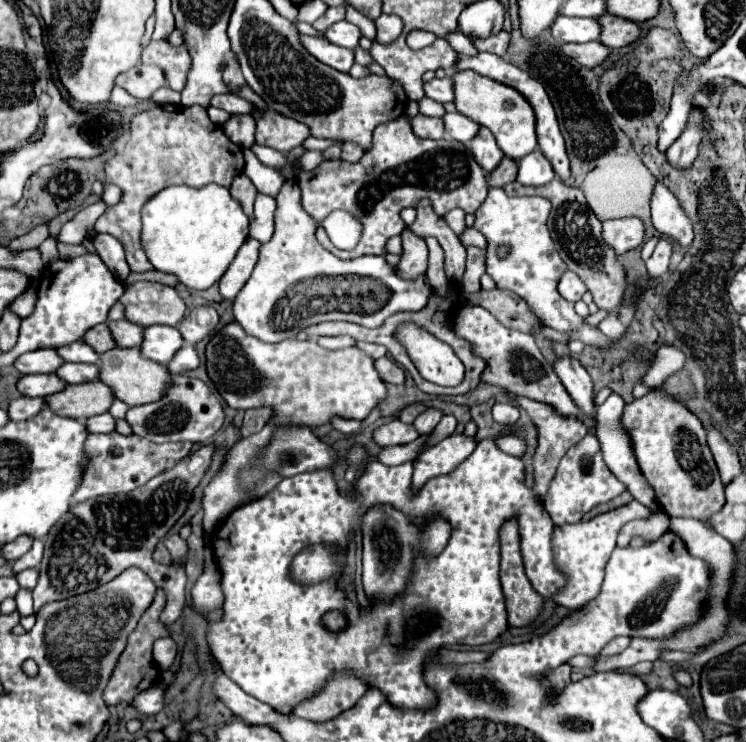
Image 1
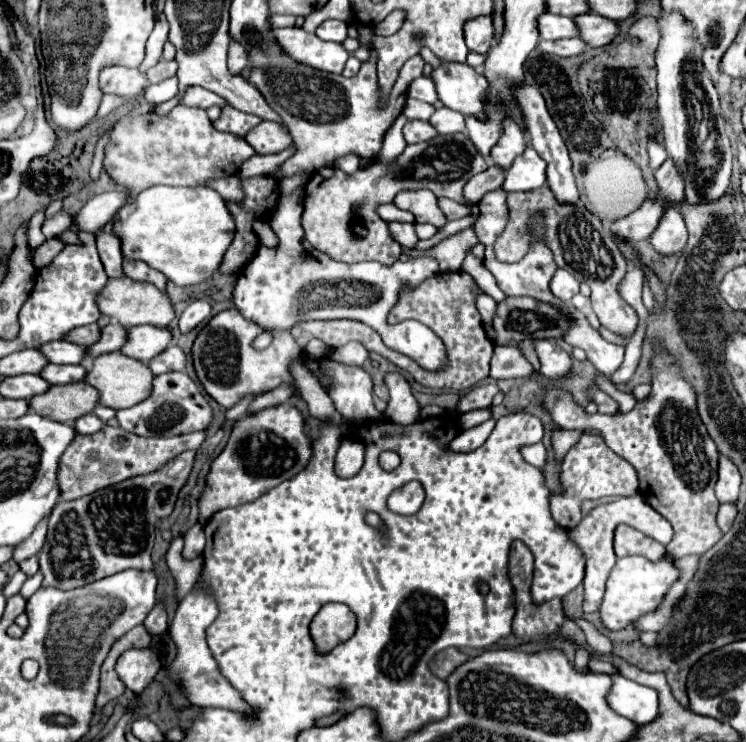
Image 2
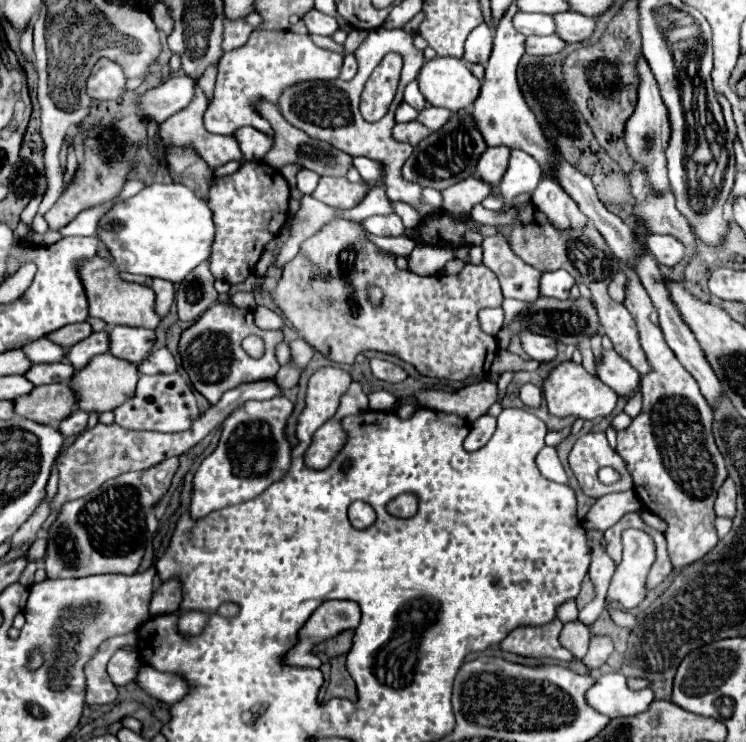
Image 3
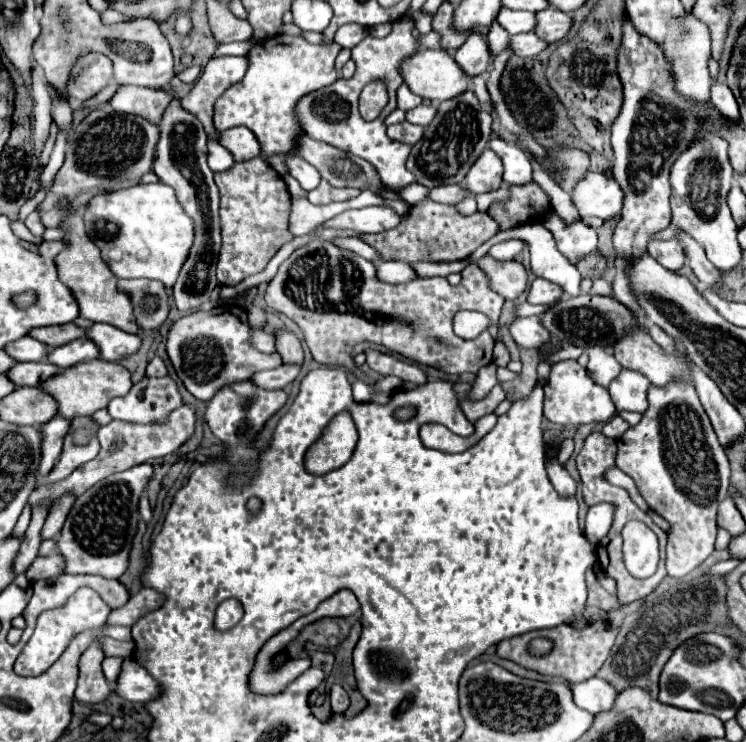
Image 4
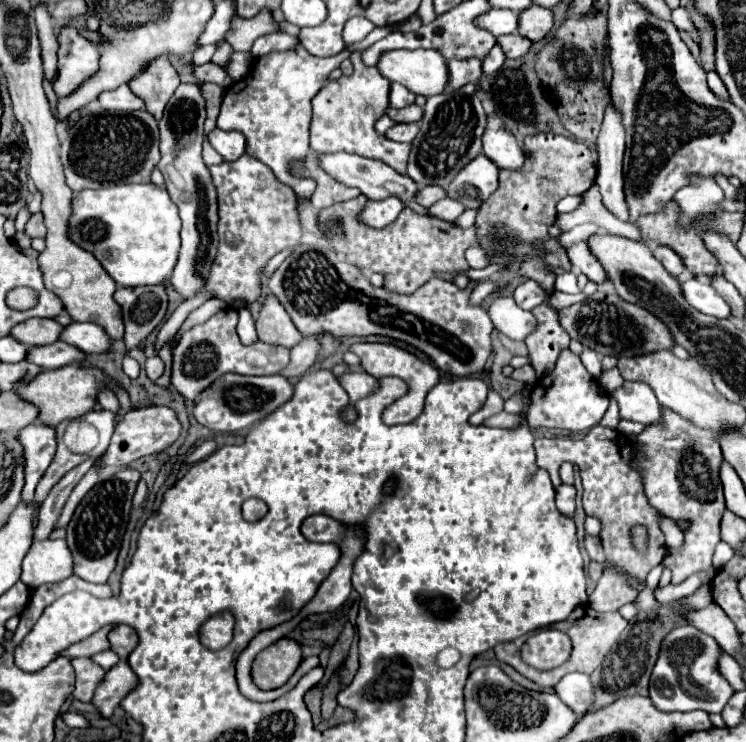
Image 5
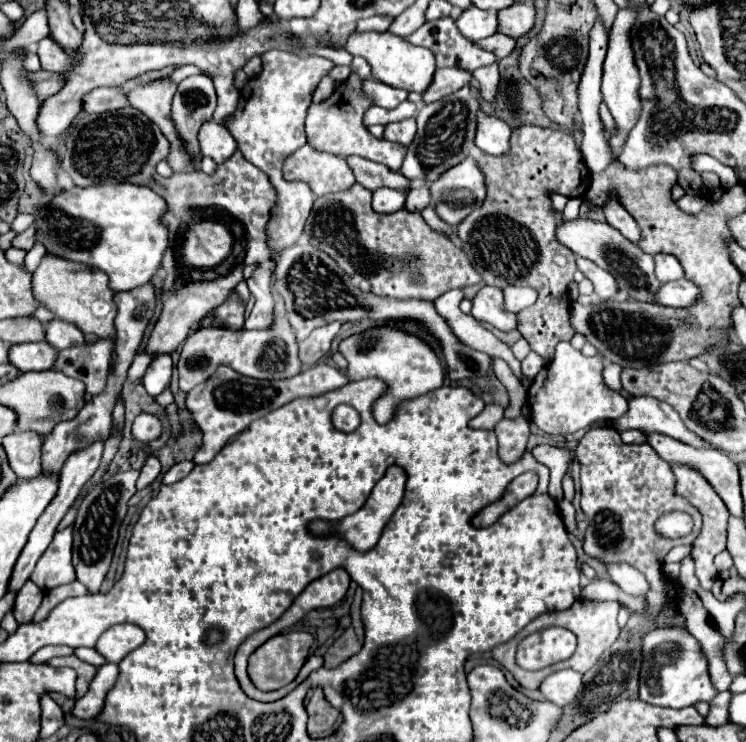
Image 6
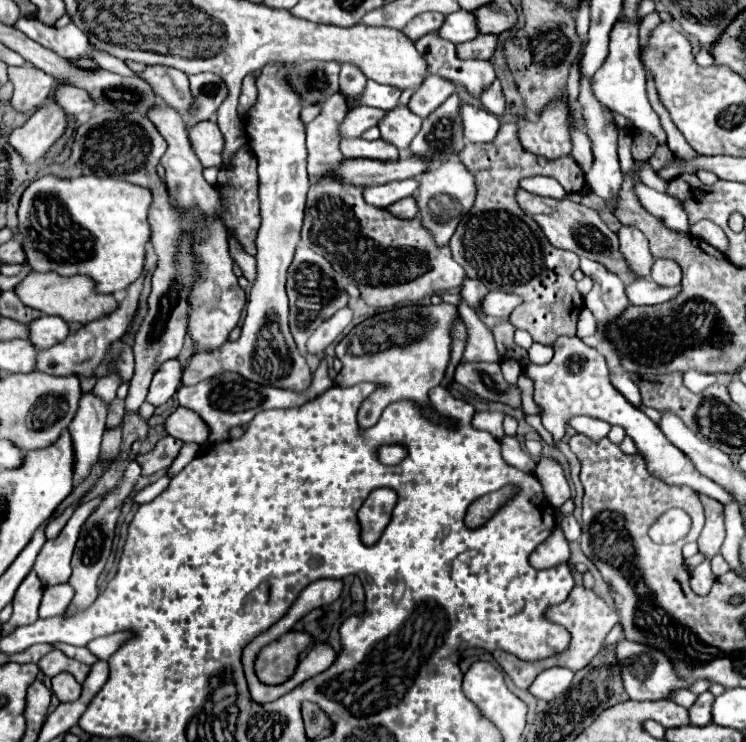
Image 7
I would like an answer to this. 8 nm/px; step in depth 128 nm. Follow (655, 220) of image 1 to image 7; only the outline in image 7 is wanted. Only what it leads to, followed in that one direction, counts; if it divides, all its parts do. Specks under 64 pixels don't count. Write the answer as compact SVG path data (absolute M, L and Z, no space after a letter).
M656 260L652 266L652 276L650 276L656 284L660 286L676 286L680 284L680 266L672 260Z

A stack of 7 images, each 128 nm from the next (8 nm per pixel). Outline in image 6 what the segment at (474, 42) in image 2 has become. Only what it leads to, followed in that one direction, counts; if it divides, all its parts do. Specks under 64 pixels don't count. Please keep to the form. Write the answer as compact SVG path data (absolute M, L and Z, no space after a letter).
M438 68L436 76L432 78L432 84L428 86L428 92L422 94L422 104L430 104L436 102L456 90L460 90L462 86L466 86L470 82L472 74L460 68Z

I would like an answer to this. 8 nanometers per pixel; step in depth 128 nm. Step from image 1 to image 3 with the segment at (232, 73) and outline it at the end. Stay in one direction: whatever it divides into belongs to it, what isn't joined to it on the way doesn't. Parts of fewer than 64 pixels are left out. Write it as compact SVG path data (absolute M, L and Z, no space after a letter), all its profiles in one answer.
M224 18L224 38L222 38L222 50L234 50L248 42L250 36L250 24L246 20L228 20Z

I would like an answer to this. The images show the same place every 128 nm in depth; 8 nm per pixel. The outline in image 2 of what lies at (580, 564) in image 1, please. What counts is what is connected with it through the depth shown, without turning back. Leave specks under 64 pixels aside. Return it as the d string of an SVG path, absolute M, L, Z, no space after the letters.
M630 496L630 498L618 498L610 504L602 504L596 506L586 518L582 518L582 522L570 530L570 538L582 548L584 556L586 556L586 576L584 576L584 612L596 612L602 604L602 596L604 596L604 588L606 588L606 580L616 564L616 556L612 550L612 536L614 536L614 528L618 524L630 524L638 530L646 530L646 534L662 544L668 544L672 538L672 526L656 512L650 508L650 504L640 496Z

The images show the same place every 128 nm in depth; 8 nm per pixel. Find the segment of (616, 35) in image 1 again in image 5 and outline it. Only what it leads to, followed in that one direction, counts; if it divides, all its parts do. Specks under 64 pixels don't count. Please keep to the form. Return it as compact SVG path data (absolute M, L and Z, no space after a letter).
M530 6L520 12L520 34L528 40L542 40L552 28L552 12L542 6Z

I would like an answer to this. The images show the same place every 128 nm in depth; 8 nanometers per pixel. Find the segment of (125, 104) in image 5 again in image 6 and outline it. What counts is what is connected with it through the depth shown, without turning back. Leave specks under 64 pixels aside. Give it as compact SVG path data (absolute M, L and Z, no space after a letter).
M96 88L84 96L84 112L104 114L128 106L128 98L122 88Z

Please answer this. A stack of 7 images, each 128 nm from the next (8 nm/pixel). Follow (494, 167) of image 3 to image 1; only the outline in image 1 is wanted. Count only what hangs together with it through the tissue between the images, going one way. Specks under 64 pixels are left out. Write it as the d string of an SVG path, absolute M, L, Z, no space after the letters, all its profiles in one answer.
M458 70L452 74L454 82L454 106L460 114L476 120L478 124L490 128L498 138L498 146L510 160L520 160L528 152L536 150L536 132L534 132L534 112L530 104L522 98L520 92L498 84L496 80L484 78L472 70Z

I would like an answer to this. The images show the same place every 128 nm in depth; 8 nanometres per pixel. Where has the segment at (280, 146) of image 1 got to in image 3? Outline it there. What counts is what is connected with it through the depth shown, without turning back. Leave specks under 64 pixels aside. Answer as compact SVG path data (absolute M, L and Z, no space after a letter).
M238 128L234 136L240 144L244 160L262 160L274 142L270 136L258 132L256 128Z

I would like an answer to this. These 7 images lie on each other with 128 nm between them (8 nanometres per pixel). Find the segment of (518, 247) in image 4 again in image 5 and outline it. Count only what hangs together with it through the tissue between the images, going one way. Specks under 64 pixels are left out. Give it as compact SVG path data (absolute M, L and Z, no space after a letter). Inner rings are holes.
M596 184L582 196L582 202L576 210L568 212L568 214L558 214L556 224L568 232L570 228L574 228L576 224L586 224L586 222L594 222L598 224L604 232L608 234L620 234L626 236L630 240L640 240L640 230L636 224L628 224L628 222L620 222L618 218L614 218L600 202L600 192L596 188ZM476 246L466 250L466 260L472 268L486 268L486 264L488 264L488 258L484 256L482 248L476 248Z

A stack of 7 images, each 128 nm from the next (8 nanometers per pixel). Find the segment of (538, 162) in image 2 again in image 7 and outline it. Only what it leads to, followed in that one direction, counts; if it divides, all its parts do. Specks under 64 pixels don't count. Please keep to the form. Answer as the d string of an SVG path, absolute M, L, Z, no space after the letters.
M466 102L460 104L460 120L464 124L464 136L470 142L494 140L498 128L500 128L500 122L494 114L490 114L484 108L466 104Z

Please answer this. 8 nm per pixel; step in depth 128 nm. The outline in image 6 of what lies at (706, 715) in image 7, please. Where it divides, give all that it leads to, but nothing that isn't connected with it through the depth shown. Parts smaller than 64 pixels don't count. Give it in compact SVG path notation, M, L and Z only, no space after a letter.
M720 692L712 702L710 702L710 712L704 718L704 724L708 726L722 726L728 722L728 702L730 702L730 692Z

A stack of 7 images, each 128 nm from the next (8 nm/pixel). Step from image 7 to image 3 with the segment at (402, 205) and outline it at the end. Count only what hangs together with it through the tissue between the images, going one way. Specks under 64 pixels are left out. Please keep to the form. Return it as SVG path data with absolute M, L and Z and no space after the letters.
M466 178L464 182L458 182L446 190L442 190L442 208L452 214L470 212L474 204L480 204L488 194L490 186L476 178Z

